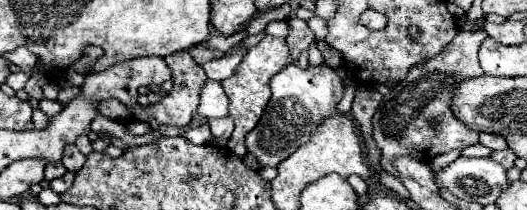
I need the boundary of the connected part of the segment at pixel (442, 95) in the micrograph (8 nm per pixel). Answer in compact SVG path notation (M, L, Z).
M460 31L440 55L414 67L402 83L382 97L374 115L374 141L382 151L380 163L388 173L398 175L392 161L400 155L430 161L450 149L464 149L478 143L478 133L454 117L450 99L460 81L484 75L484 69L478 63L478 49L484 39L488 39L486 31Z

